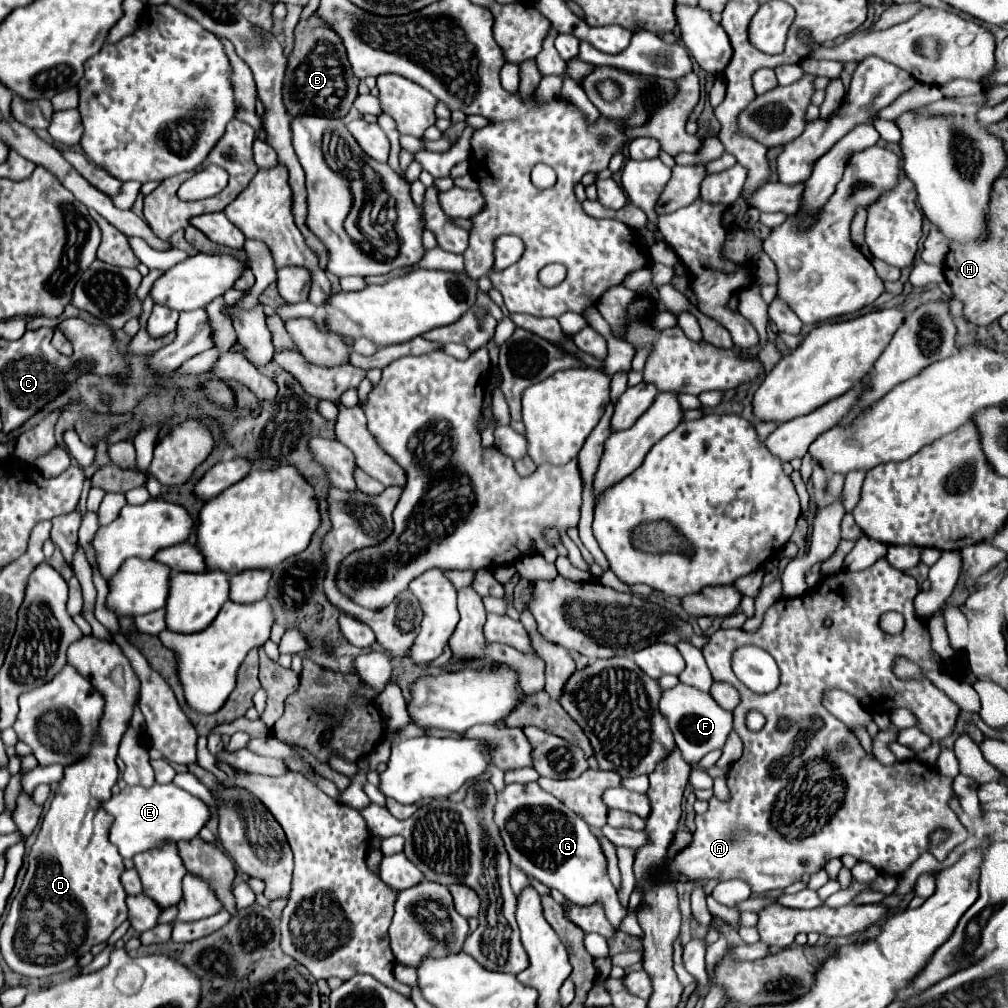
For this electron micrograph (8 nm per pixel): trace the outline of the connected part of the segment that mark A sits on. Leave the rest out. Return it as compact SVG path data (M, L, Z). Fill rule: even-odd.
M880 558L876 564L872 564L872 566L866 568L866 570L860 570L860 572L846 572L846 570L842 570L842 572L838 572L838 574L826 576L824 582L822 582L820 586L816 586L814 590L810 590L810 592L808 592L806 596L802 596L802 598L780 598L780 600L776 600L776 602L766 610L764 620L762 620L762 624L760 624L760 628L758 628L756 632L746 632L746 630L718 630L718 632L714 632L714 634L710 636L708 644L702 648L702 654L704 654L704 658L706 658L706 664L708 664L708 668L710 668L710 672L712 672L714 682L728 682L728 684L732 684L732 686L738 690L738 694L740 694L740 704L734 708L732 714L734 714L734 730L736 730L738 736L742 738L744 752L742 752L742 758L740 758L740 760L736 760L736 762L730 764L730 770L728 770L728 774L726 774L726 784L728 784L728 790L730 790L730 800L718 800L716 796L712 796L712 798L708 800L708 804L710 804L710 806L708 806L708 812L696 816L696 832L694 832L692 844L690 844L688 848L684 848L674 860L668 860L668 866L666 866L666 876L668 876L668 878L678 878L680 874L684 874L688 880L708 880L708 878L714 878L714 880L732 880L732 878L738 878L738 880L744 880L744 882L752 888L754 894L764 894L764 892L770 892L770 890L784 890L786 886L798 882L804 874L816 874L816 872L820 872L820 870L828 864L828 860L832 860L832 858L842 858L844 854L850 854L850 856L854 856L858 862L866 862L866 864L874 866L878 872L890 872L890 874L898 876L898 874L906 872L906 870L912 866L912 862L918 860L920 854L930 852L936 860L946 860L946 856L948 856L958 844L962 844L962 842L966 840L966 836L968 836L968 834L966 834L966 828L964 828L962 822L958 820L956 812L950 808L950 800L952 800L952 796L956 796L954 790L952 790L952 782L954 782L952 778L940 778L940 774L936 772L936 768L932 768L932 766L928 766L928 764L924 764L924 762L912 762L912 764L910 764L910 762L894 762L894 764L890 764L890 766L882 766L876 758L872 758L872 756L862 748L862 744L860 744L860 740L856 738L856 734L854 734L850 728L846 728L838 718L834 718L832 714L828 714L828 710L824 710L824 706L822 706L822 702L820 702L822 692L824 692L824 690L830 690L830 688L840 688L840 690L852 692L852 694L858 698L858 702L860 702L866 710L890 712L890 710L894 710L894 708L906 706L904 702L912 702L912 712L914 712L914 716L918 718L918 728L924 730L934 742L942 742L942 740L946 738L946 734L952 732L954 722L956 722L956 716L958 716L958 712L960 712L960 708L956 706L956 702L952 702L944 692L936 690L936 686L934 686L928 678L902 680L902 678L898 678L898 676L894 674L894 660L896 660L896 658L908 658L908 660L912 660L914 664L918 664L920 668L932 668L932 670L936 668L936 664L934 664L934 660L932 660L932 646L930 646L928 628L926 628L924 622L918 620L916 614L914 614L914 596L916 596L916 594L918 594L918 584L916 584L916 580L914 580L912 576L908 576L908 574L904 574L904 572L900 572L900 570L896 570L896 568L892 568L892 566L886 562L886 558ZM888 610L900 612L900 614L904 616L906 622L904 622L904 630L902 630L900 634L886 634L886 632L878 626L880 616L888 612ZM824 614L832 614L834 624L832 624L830 628L824 626ZM746 644L754 644L754 646L758 646L758 648L764 648L764 650L766 650L768 654L772 654L772 658L776 660L776 664L778 664L778 668L780 668L780 672L782 672L782 678L780 678L780 686L778 686L774 692L764 694L764 696L752 694L750 690L744 690L744 688L740 686L740 680L732 674L732 668L730 668L732 652L734 652L736 648L740 648L740 646L746 646ZM748 710L758 710L758 712L762 712L762 714L766 716L766 724L764 724L764 728L762 728L760 732L750 732L750 730L746 728L746 724L744 724L746 718L744 718L744 716L746 716ZM800 758L802 758L802 770L796 774L796 764L800 762ZM936 830L946 830L948 836L946 836L944 844L940 844L940 846L930 846L930 834L936 832Z

